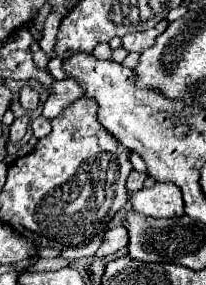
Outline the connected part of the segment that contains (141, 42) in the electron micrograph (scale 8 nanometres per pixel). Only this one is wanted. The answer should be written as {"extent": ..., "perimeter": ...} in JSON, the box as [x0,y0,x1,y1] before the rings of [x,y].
{"extent":[123,21,167,53],"perimeter":[[[161,21],[161,23],[157,23],[153,29],[149,29],[149,31],[145,31],[145,33],[129,33],[129,35],[123,37],[123,47],[125,47],[129,53],[133,53],[133,51],[141,53],[141,51],[153,47],[155,39],[157,39],[165,29],[167,29],[167,21]]]}

